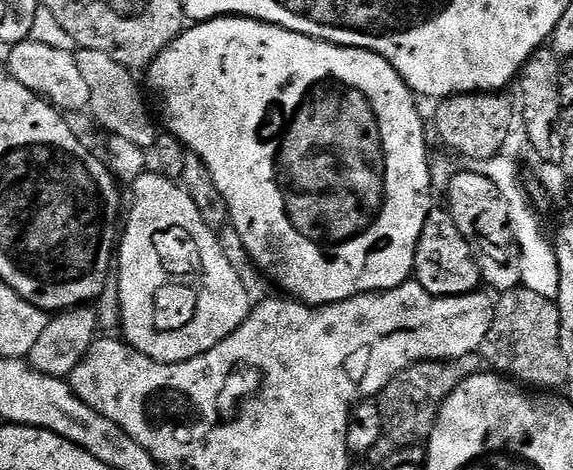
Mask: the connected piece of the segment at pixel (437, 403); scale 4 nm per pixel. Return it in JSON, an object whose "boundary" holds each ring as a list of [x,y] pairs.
{"boundary":[[[476,352],[441,362],[419,362],[416,366],[401,371],[396,378],[391,379],[391,383],[377,398],[386,441],[396,442],[394,444],[396,447],[406,448],[430,438],[431,430],[441,416],[447,397],[469,376],[482,374],[484,370],[484,355]]]}

